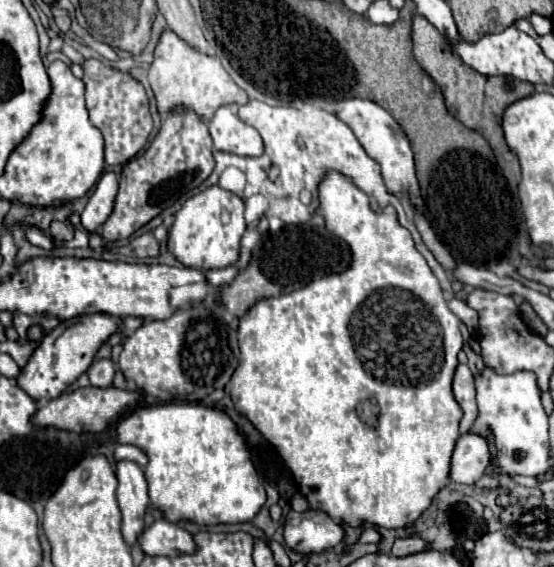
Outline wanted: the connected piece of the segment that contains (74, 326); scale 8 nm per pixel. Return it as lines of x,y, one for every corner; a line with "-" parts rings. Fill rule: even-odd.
92,313
92,315
74,317
70,321
62,321
58,327
46,333
46,337
40,341
40,345
28,359
28,363
20,369
16,377
18,387
24,393
28,393
34,401
50,401
62,395
82,373
88,371
88,367
94,363
98,349
118,329
120,329
120,319
104,313

